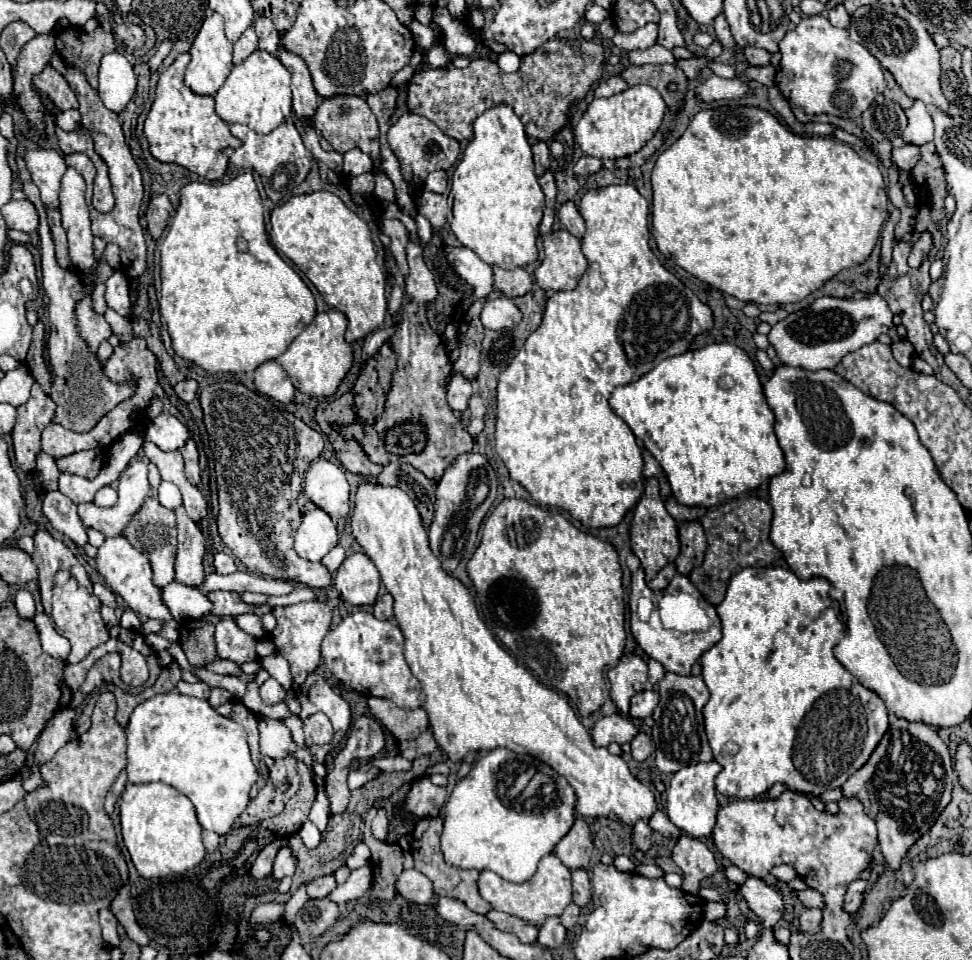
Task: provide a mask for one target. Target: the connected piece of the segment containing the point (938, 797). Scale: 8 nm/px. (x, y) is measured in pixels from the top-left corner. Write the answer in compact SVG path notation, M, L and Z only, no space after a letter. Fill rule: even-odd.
M890 714L888 732L870 760L844 782L842 794L844 798L858 798L864 804L864 810L878 826L878 844L888 868L898 870L906 852L932 828L940 812L948 806L952 782L950 752L934 728ZM882 786L886 786L886 790Z

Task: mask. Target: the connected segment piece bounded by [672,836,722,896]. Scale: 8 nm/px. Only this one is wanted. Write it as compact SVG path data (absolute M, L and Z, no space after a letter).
M682 836L672 852L674 862L682 868L684 872L684 884L682 890L688 894L698 894L698 886L704 878L716 874L720 868L720 864L716 862L714 854L710 852L710 848L690 836Z

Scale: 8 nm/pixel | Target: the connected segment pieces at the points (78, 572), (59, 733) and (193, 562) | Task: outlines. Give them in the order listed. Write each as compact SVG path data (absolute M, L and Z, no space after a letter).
M46 530L36 532L34 544L36 544L36 550L32 554L32 560L38 566L38 586L40 586L42 606L46 610L46 614L50 616L50 610L52 610L52 604L50 604L50 598L52 598L52 578L54 578L56 570L60 570L60 568L70 570L76 576L80 586L92 588L92 582L90 582L84 566L68 550L68 546L62 544L60 540L54 540Z
M64 708L60 712L56 712L52 716L52 720L48 720L44 732L38 738L38 746L34 752L34 764L44 764L48 760L52 760L52 756L68 742L76 740L76 732L72 726L76 712L72 708Z
M180 506L174 510L178 522L178 556L176 556L176 582L186 586L196 586L204 580L202 554L204 536L196 522Z

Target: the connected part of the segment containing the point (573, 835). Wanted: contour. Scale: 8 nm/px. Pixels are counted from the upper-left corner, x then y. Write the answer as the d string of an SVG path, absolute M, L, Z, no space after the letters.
M578 818L574 822L572 830L556 844L554 854L570 870L588 868L588 862L590 862L590 856L592 856L592 836L590 836L588 824Z

